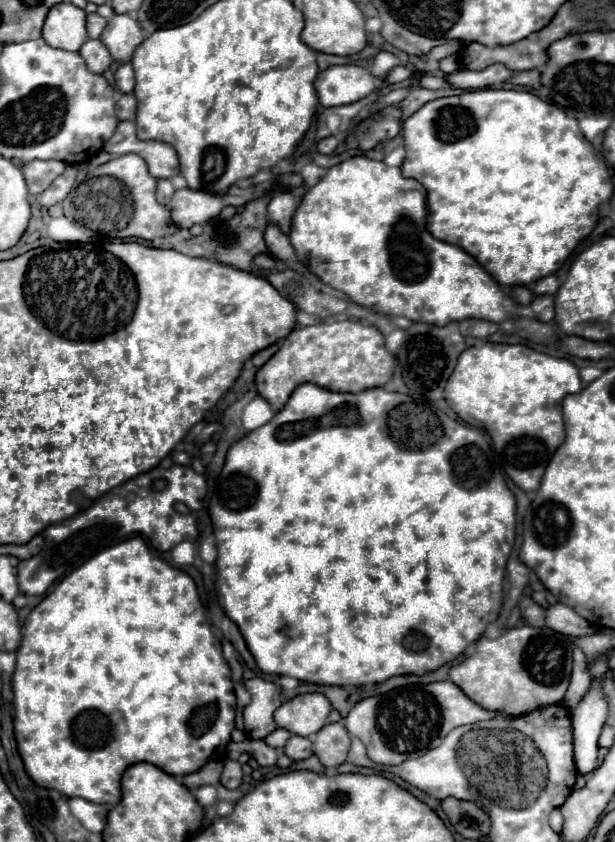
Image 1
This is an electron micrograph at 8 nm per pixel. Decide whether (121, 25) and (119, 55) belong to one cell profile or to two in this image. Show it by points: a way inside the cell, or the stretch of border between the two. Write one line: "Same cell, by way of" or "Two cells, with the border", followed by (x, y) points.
Same cell, by way of (119, 40)

